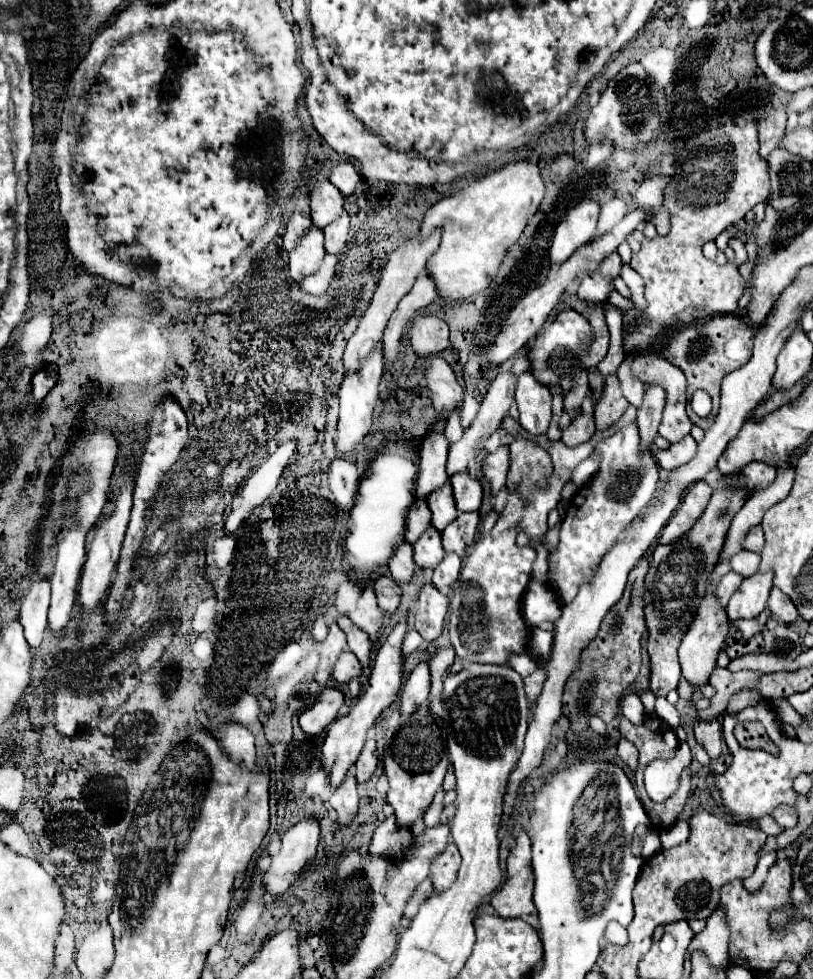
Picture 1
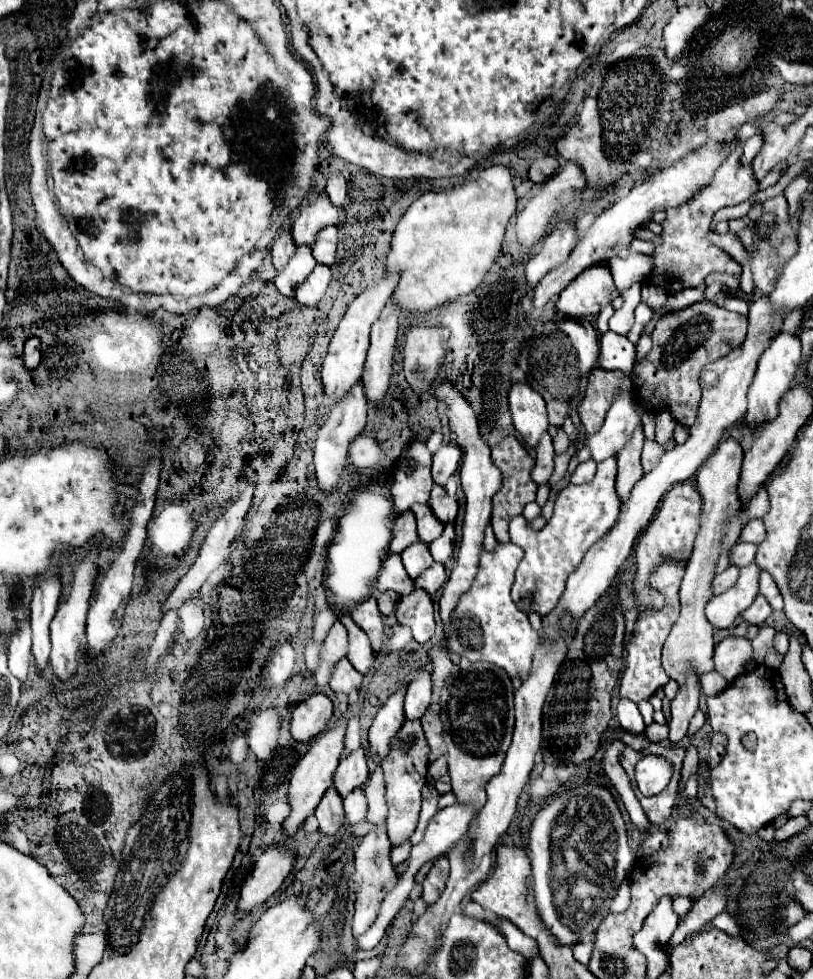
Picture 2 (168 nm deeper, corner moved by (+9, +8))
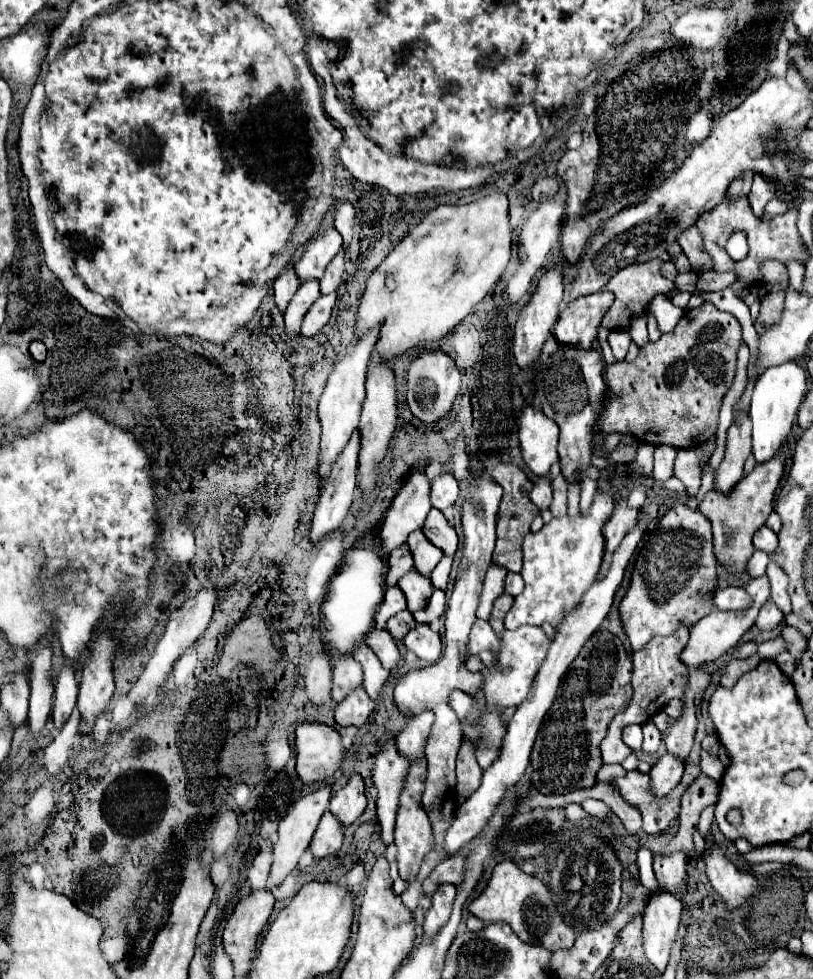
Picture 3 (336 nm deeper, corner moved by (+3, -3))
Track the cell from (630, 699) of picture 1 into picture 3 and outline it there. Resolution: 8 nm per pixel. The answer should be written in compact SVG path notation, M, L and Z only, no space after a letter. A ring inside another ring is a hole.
M631 724L623 730L623 742L633 748L633 750L641 750L641 742L643 742L643 734L641 734L641 726L639 724Z

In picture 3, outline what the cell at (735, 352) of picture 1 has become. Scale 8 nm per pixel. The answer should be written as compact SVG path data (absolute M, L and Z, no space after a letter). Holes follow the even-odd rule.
M705 302L701 308L687 310L673 332L661 334L657 342L647 342L633 362L615 362L605 368L609 384L609 398L599 410L597 428L601 434L629 432L639 442L669 444L675 448L695 448L703 436L717 430L719 400L731 388L735 376L737 348L741 344L741 324L733 314L719 312L713 304Z

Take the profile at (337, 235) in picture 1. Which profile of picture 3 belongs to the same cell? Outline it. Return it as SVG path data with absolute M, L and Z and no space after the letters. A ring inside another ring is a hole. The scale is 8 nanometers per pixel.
M343 250L329 262L325 276L321 278L321 294L329 294L329 292L337 290L337 286L341 282L341 274L343 274Z

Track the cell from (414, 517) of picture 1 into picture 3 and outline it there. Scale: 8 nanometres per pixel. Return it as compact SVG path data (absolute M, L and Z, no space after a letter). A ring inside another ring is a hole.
M407 544L399 546L399 550L391 552L389 556L389 570L387 570L387 584L397 584L397 580L409 572L413 568L413 560L411 560L411 550L407 548Z

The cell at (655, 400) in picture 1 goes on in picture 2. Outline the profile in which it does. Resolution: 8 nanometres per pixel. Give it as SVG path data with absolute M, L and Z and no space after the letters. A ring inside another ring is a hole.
M641 425L635 429L633 437L629 439L629 443L625 445L625 449L617 455L617 497L619 501L627 501L631 495L631 489L635 487L635 483L643 477L643 469L641 469L641 447L643 447L643 429Z

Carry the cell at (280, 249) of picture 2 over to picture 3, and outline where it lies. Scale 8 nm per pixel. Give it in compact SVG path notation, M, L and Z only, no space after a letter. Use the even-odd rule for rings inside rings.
M287 266L287 268L279 274L279 278L275 280L275 286L273 286L273 288L275 288L275 302L277 302L277 306L279 306L281 312L287 308L289 300L293 298L293 294L297 292L299 286L301 286L301 280L295 276L293 266Z

